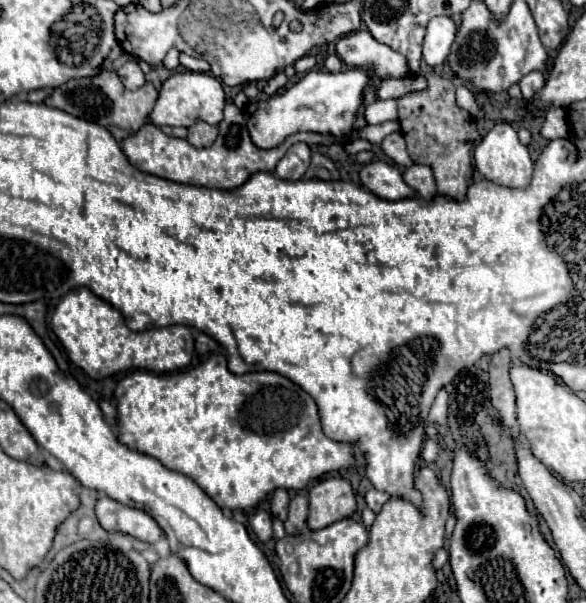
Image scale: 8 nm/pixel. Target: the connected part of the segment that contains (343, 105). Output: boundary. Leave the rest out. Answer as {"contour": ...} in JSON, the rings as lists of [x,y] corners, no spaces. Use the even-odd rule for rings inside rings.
{"contour":[[[312,70],[300,78],[292,88],[276,94],[268,100],[254,100],[246,104],[248,132],[252,142],[270,150],[280,146],[294,132],[330,132],[336,138],[350,132],[356,112],[362,104],[362,92],[368,84],[366,70],[346,70],[346,72],[324,72]]]}

